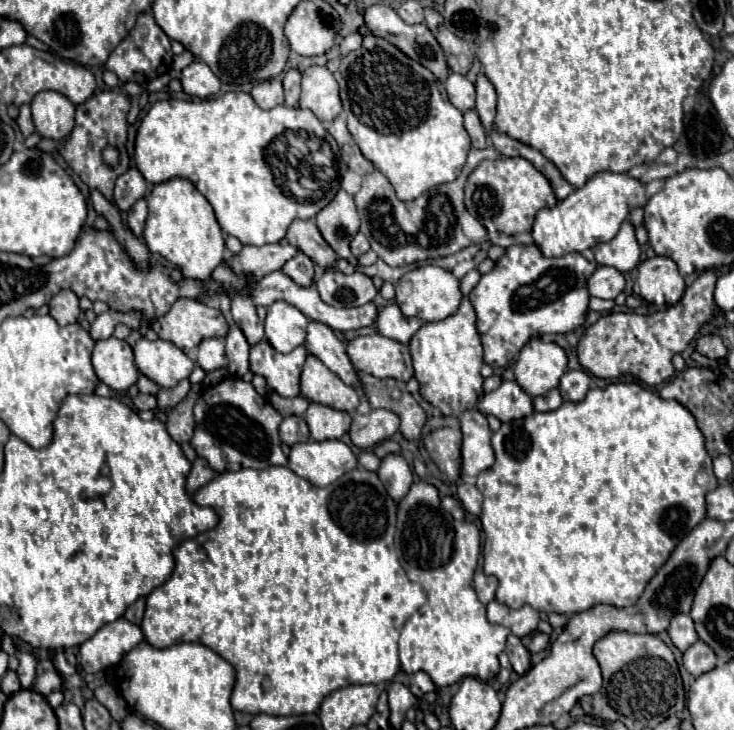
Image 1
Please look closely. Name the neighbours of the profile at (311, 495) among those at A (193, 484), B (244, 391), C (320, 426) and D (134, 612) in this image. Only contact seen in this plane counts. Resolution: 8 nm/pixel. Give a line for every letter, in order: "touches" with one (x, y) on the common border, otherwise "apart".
A: touches (205, 483)
B: touches (253, 468)
C: apart
D: touches (144, 610)

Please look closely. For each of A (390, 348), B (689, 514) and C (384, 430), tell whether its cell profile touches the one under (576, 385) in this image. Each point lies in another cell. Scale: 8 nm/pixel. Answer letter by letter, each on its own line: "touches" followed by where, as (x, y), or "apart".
A: apart
B: touches (578, 401)
C: apart

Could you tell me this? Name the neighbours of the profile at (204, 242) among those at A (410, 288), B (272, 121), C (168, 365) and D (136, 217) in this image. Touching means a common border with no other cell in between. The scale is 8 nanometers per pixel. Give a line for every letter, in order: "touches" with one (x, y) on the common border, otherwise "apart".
A: apart
B: touches (200, 193)
C: apart
D: touches (146, 218)

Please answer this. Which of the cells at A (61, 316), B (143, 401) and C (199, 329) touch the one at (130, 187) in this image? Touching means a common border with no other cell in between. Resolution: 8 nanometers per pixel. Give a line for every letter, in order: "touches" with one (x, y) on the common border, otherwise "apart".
A: apart
B: apart
C: apart

